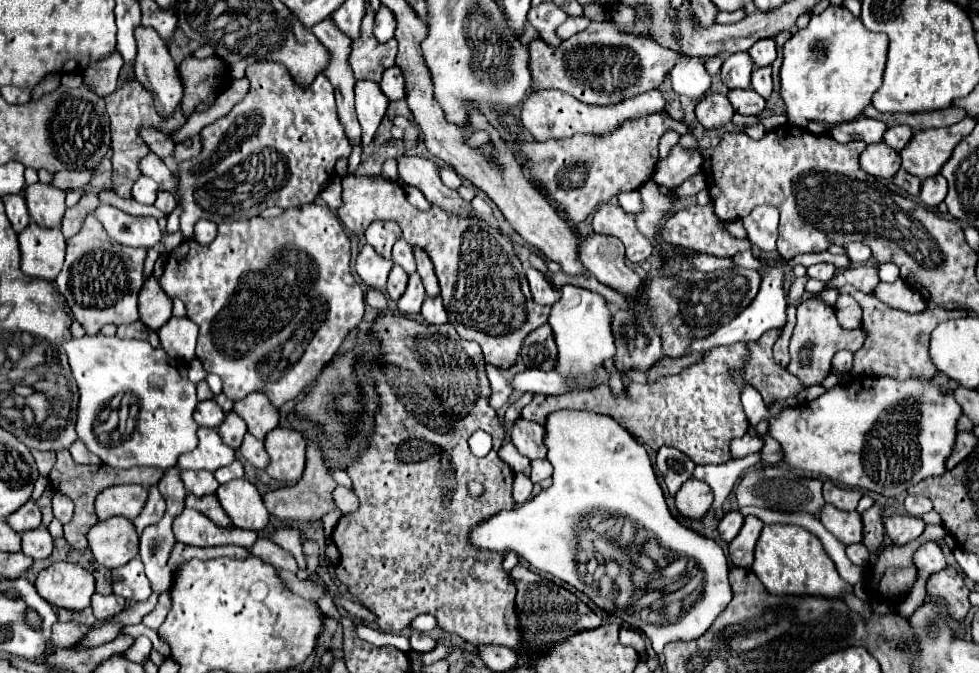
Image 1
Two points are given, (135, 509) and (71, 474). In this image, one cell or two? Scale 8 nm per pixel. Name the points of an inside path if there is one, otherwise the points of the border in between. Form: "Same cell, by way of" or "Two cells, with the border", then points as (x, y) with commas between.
Two cells, with the border (100, 520), (97, 517), (94, 506), (97, 495), (103, 489), (115, 485), (137, 484), (148, 490)

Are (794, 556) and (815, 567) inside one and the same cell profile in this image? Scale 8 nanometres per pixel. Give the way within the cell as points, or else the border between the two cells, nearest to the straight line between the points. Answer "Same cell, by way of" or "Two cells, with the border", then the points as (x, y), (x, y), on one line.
Same cell, by way of (803, 554)

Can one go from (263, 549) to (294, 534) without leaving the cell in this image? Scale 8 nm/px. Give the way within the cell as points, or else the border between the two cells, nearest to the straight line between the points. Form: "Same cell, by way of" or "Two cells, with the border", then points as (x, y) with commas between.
Two cells, with the border (270, 538), (279, 547), (293, 554), (298, 563), (299, 570)

